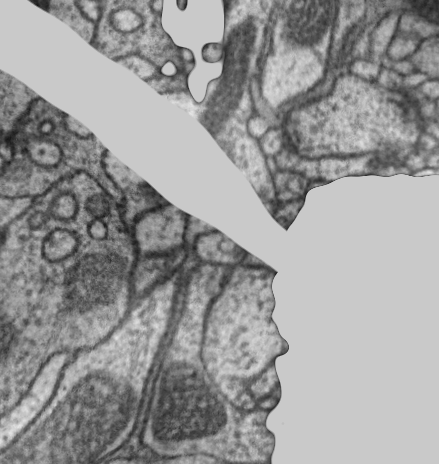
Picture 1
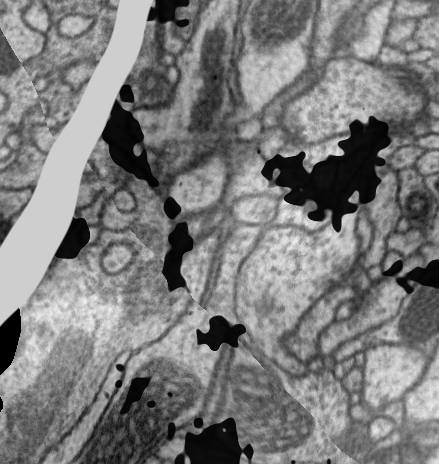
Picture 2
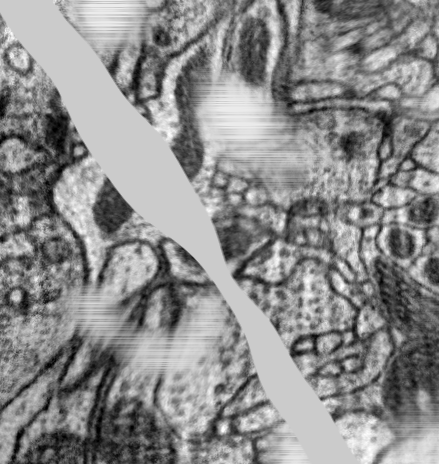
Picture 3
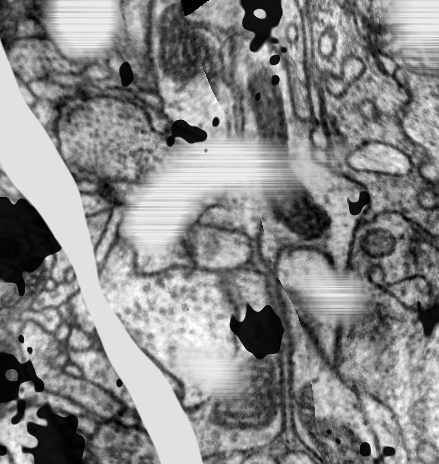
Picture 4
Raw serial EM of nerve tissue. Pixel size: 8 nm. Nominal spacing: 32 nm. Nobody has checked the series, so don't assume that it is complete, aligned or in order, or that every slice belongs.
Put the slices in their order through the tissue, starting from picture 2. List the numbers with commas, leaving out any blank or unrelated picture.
2, 1, 4, 3

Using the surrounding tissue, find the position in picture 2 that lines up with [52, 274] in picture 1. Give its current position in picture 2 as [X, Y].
[114, 286]

